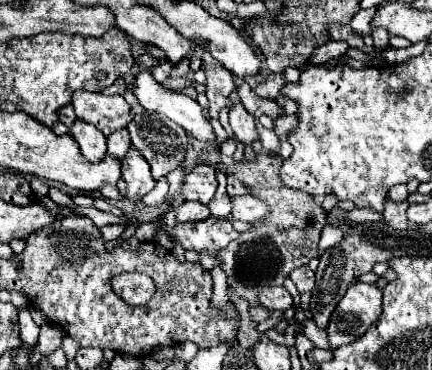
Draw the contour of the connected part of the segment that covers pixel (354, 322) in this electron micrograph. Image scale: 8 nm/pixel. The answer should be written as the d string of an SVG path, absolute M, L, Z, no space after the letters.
M355 283L347 289L345 297L335 307L327 325L329 345L337 349L353 343L365 335L367 327L381 317L381 291L369 283Z

